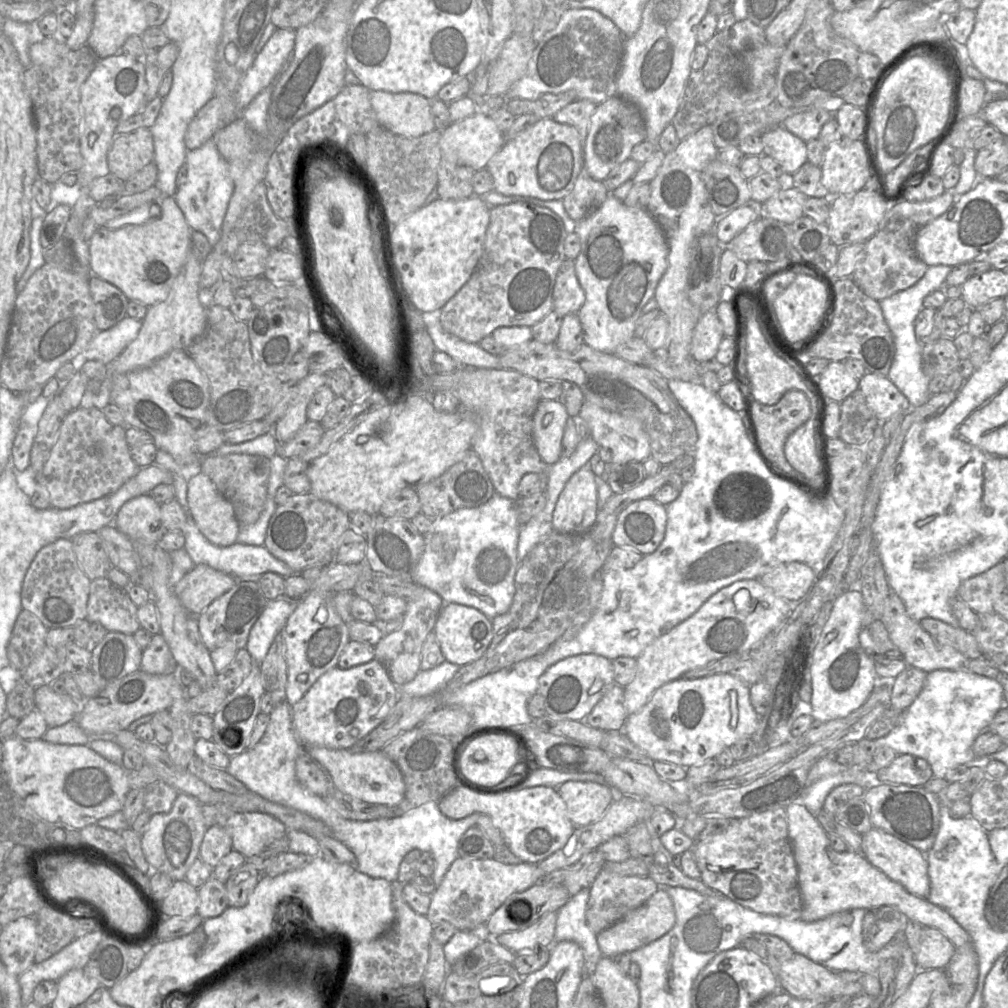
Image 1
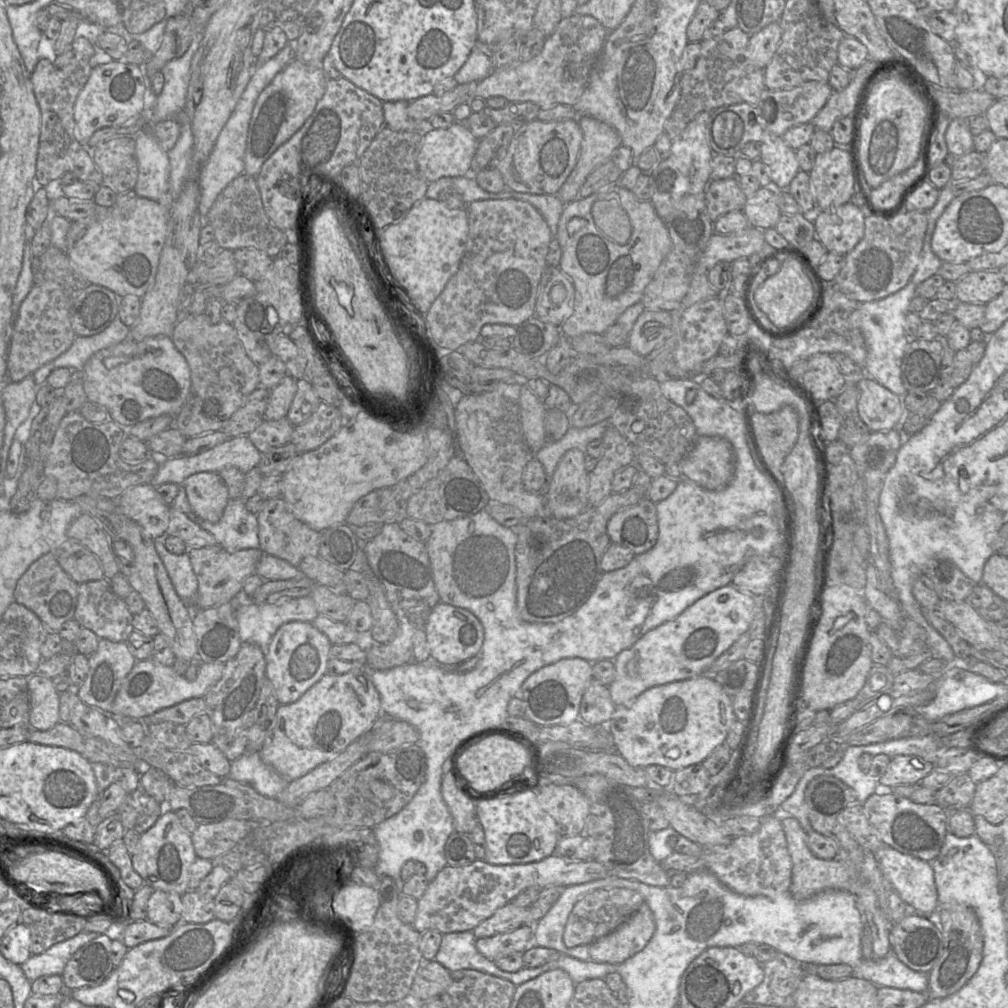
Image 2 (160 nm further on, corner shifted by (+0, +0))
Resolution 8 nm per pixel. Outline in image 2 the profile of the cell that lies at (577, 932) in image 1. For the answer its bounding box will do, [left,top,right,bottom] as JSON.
[533,876,622,961]

